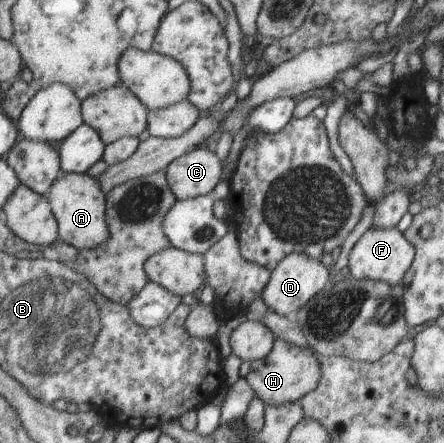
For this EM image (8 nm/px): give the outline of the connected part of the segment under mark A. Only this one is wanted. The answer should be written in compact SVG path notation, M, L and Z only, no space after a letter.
M61 173L51 183L45 199L50 203L50 208L57 220L58 239L75 247L77 251L95 248L109 235L103 188L91 176L85 173Z

